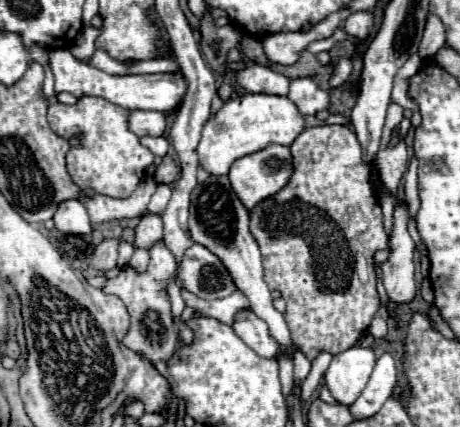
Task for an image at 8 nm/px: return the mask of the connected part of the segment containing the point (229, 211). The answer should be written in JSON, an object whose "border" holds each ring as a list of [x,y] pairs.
{"border":[[[210,177],[206,183],[196,185],[196,189],[192,191],[192,199],[190,199],[188,231],[190,231],[190,239],[194,243],[200,243],[206,249],[210,249],[224,263],[224,267],[230,269],[228,273],[230,273],[232,281],[236,283],[236,289],[246,295],[252,311],[262,321],[268,323],[270,337],[278,343],[276,359],[280,359],[282,355],[288,359],[294,359],[296,347],[290,337],[290,329],[286,325],[284,315],[278,309],[274,309],[272,291],[264,281],[262,255],[258,251],[258,245],[254,243],[254,237],[248,231],[248,209],[240,203],[236,193],[232,191],[228,177]]]}

